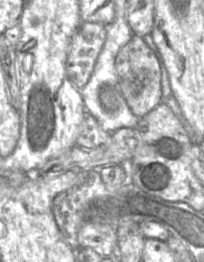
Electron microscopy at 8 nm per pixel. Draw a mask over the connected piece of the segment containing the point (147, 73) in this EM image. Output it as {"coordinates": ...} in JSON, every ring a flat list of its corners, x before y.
{"coordinates":[[134,34,131,40,119,50,115,69,118,89,133,114,142,118,163,101,159,62,141,36]]}

